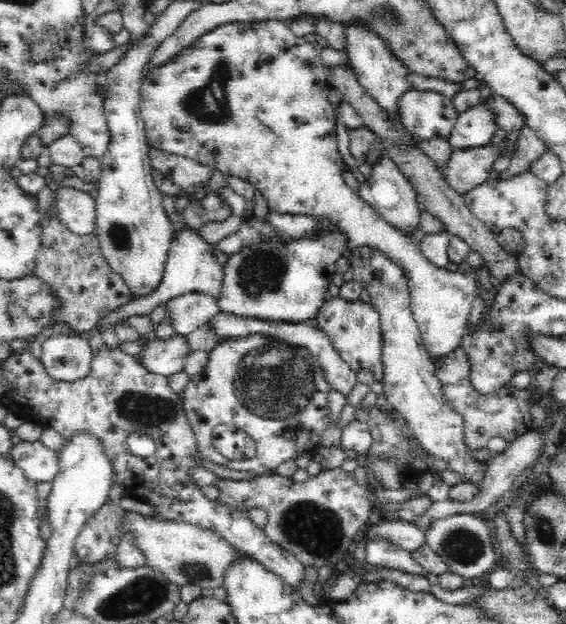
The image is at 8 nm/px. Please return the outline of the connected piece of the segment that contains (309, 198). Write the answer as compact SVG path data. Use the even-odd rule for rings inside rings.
M264 20L257 22L227 22L221 24L201 35L191 46L182 50L174 59L166 62L163 66L154 68L145 78L142 79L140 86L140 116L144 121L144 130L146 133L148 147L155 147L171 154L182 155L193 160L197 160L200 164L209 167L211 170L219 171L223 175L233 175L239 177L243 181L252 184L267 201L268 208L275 212L292 215L307 215L316 218L328 218L332 220L339 231L347 235L349 241L349 250L358 247L369 246L375 248L395 264L401 266L408 280L410 290L410 307L413 316L417 321L423 342L428 353L433 356L443 356L453 352L462 341L462 336L467 332L467 322L469 311L473 304L473 298L477 294L476 272L468 270L464 273L458 271L448 271L446 268L439 268L432 262L429 262L425 255L421 252L420 247L412 238L403 235L399 230L390 226L387 222L367 201L364 201L357 192L344 182L342 177L343 170L346 169L344 160L339 153L336 140L336 119L337 113L332 107L329 100L331 86L328 83L328 76L325 73L325 66L320 59L320 51L306 42L303 37L297 37L288 23L278 20Z

